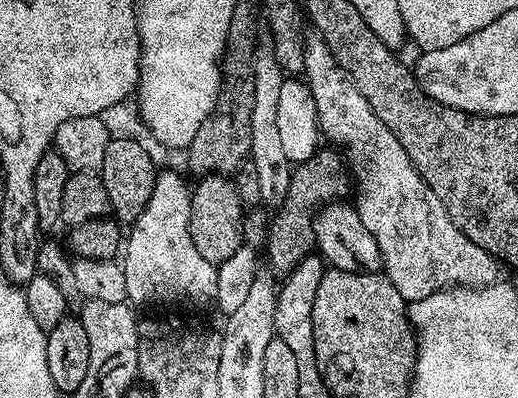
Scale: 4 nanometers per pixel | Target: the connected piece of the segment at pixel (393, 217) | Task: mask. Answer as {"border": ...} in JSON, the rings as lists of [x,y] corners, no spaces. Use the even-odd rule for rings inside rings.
{"border":[[[319,39],[314,41],[312,45],[308,44],[304,48],[302,72],[319,112],[319,131],[326,140],[327,137],[331,140],[328,142],[332,146],[342,150],[349,162],[349,173],[353,178],[354,207],[361,215],[361,223],[365,223],[365,228],[377,239],[383,256],[382,272],[391,280],[393,287],[397,287],[403,300],[410,303],[440,293],[448,287],[480,289],[496,284],[500,280],[500,262],[489,256],[481,247],[477,247],[473,239],[457,231],[441,199],[433,195],[429,183],[425,183],[425,179],[409,159],[405,147],[397,143],[397,135],[393,135],[393,131],[389,131],[389,127],[385,127],[385,123],[377,119],[373,107],[369,107],[369,99],[365,99],[361,91],[357,91],[357,87],[351,82],[351,76],[339,66],[329,47]]]}

